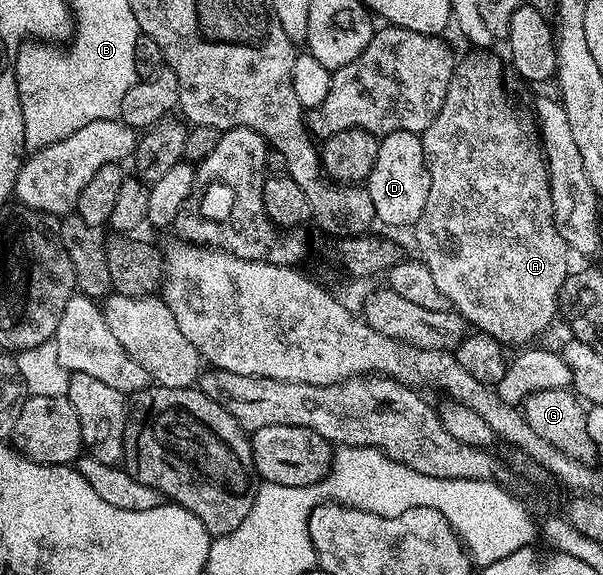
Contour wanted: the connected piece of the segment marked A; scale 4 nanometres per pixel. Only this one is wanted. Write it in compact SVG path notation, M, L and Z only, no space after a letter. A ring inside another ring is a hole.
M486 50L476 52L476 56L470 56L466 61L459 63L454 70L454 77L448 86L448 94L444 98L444 106L440 114L428 126L428 130L421 133L422 149L426 159L426 169L430 185L428 186L428 202L424 202L424 210L420 214L418 223L413 225L414 240L418 243L421 259L432 270L432 278L436 281L436 286L440 286L444 296L450 300L450 306L453 311L460 313L467 322L467 325L473 326L477 331L488 334L496 338L504 346L518 344L517 346L530 346L535 343L534 340L560 312L560 297L562 287L567 276L572 271L570 259L572 253L567 248L564 238L556 230L556 222L552 212L552 194L550 193L550 172L546 168L546 157L542 155L539 141L532 135L528 129L522 125L522 120L516 113L510 109L510 100L506 97L506 88L502 85L502 64L491 53Z

